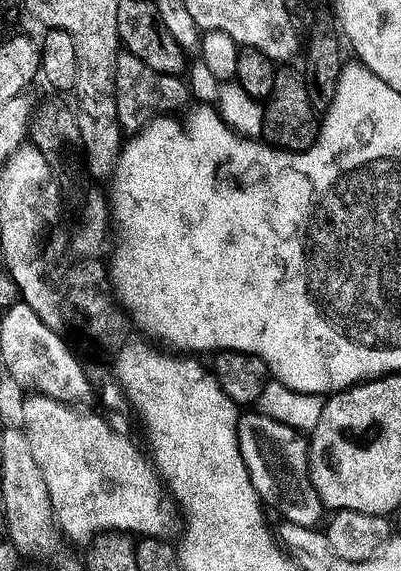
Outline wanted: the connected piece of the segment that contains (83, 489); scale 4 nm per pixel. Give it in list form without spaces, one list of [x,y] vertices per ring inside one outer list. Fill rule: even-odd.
[[[38,394],[26,398],[21,424],[33,446],[33,458],[37,458],[37,466],[43,471],[58,531],[81,546],[104,534],[140,532],[138,535],[143,538],[162,537],[167,528],[167,512],[163,509],[165,485],[152,461],[139,453],[138,446],[117,429],[110,428],[97,413],[86,412],[86,407],[63,404],[60,400]]]

